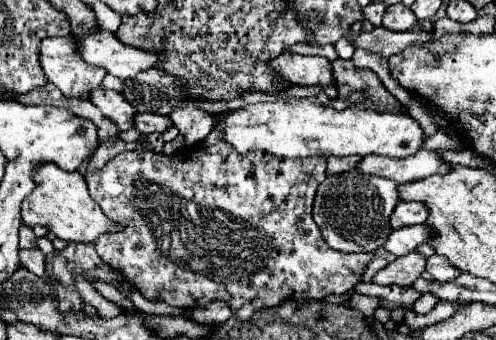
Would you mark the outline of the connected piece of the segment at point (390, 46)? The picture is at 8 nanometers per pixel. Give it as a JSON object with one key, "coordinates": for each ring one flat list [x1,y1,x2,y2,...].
{"coordinates":[[377,27,371,33,361,33,355,41,353,47,359,49,367,49,367,51,375,51,375,53,383,53,383,57,391,57,397,55,401,51,405,51,409,45,421,47,423,43,427,43,431,39,429,31,405,31,405,33,393,33,389,29]]}

